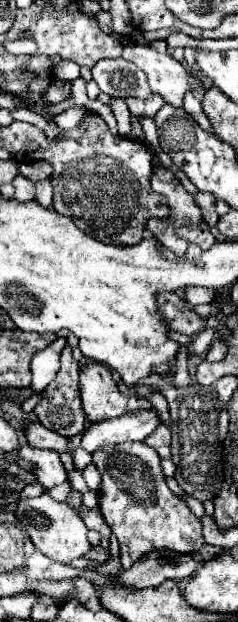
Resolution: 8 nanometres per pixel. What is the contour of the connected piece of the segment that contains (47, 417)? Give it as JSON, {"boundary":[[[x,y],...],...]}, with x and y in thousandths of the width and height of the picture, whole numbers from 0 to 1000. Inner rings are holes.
{"boundary":[[[290,555],[256,568],[256,593],[189,625],[181,645],[147,654],[181,686],[273,703],[357,693],[357,667],[332,638],[332,587],[298,574]]]}

